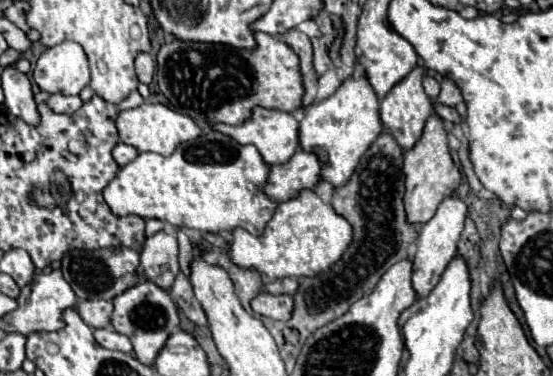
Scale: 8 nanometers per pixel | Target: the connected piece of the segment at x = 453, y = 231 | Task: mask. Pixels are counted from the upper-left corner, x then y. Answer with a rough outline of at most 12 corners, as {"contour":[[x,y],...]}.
{"contour":[[449,196],[419,232],[413,288],[429,294],[457,254],[467,216]]}

